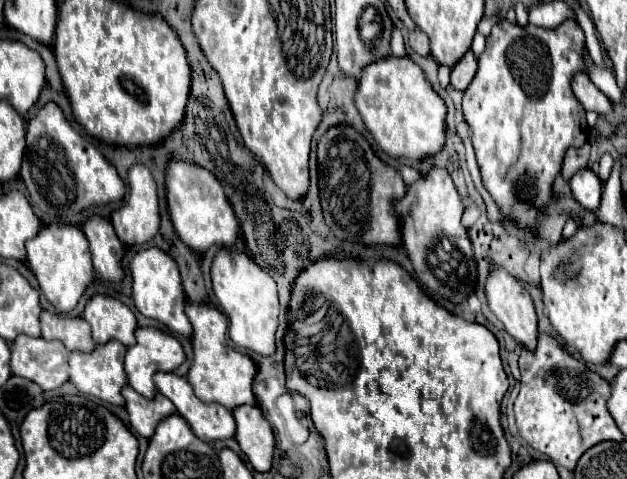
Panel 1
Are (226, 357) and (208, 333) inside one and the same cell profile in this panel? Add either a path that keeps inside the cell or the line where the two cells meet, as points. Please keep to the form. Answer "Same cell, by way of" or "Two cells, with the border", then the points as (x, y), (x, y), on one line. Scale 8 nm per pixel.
Same cell, by way of (215, 349)

